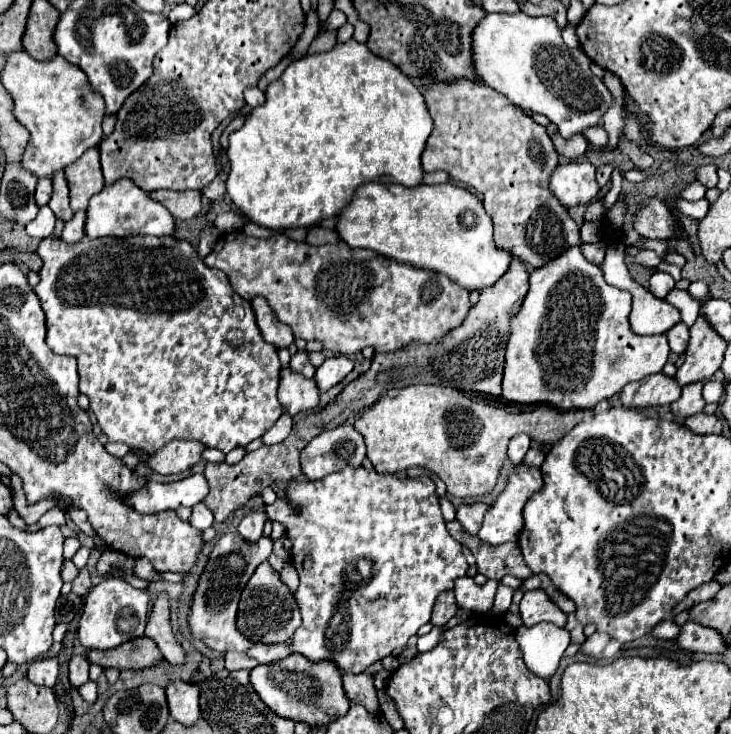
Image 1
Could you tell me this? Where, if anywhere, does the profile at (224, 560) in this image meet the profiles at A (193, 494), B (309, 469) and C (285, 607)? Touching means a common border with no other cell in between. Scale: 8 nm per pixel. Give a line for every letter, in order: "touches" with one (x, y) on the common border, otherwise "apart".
A: apart
B: apart
C: touches (238, 606)

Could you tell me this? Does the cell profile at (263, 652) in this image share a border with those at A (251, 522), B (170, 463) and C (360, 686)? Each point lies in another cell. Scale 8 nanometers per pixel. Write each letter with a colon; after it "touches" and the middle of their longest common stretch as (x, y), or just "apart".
A: apart
B: apart
C: apart

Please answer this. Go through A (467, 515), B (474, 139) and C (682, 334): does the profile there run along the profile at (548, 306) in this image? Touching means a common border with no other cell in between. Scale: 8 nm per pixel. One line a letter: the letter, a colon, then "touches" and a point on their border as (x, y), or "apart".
A: apart
B: touches (557, 255)
C: touches (667, 342)

